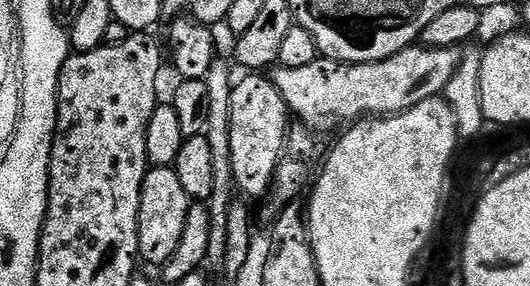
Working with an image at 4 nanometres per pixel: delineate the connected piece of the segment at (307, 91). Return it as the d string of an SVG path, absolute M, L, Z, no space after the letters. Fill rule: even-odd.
M413 46L373 64L345 64L318 58L310 66L301 68L277 67L270 79L282 94L289 113L299 123L312 130L336 128L339 124L359 121L365 114L383 118L405 112L418 106L418 102L440 96L450 78L454 78L461 55L460 48Z

